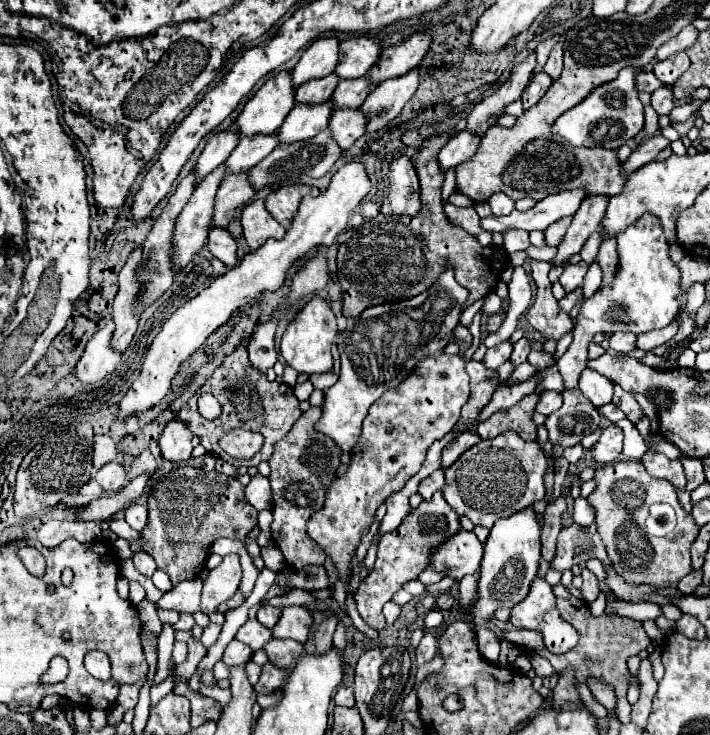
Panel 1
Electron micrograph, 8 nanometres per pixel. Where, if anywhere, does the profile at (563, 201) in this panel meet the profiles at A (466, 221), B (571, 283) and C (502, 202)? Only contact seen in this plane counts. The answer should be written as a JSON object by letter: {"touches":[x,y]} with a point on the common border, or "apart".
{"A":{"touches":[483,227]},"B":"apart","C":{"touches":[504,215]}}

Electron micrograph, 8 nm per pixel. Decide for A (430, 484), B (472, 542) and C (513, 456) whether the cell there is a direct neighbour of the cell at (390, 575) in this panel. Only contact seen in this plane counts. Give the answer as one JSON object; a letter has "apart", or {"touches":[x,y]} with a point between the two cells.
{"A":{"touches":[432,495]},"B":{"touches":[441,543]},"C":{"touches":[449,504]}}

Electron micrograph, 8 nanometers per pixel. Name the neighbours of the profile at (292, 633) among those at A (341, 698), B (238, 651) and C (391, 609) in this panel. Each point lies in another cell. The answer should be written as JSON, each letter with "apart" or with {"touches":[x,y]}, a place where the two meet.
{"A":"apart","B":"apart","C":"apart"}

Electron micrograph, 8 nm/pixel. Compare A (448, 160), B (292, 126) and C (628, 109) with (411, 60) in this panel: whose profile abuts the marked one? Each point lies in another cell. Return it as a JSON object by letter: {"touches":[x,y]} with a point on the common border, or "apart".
{"A":"apart","B":"apart","C":"apart"}

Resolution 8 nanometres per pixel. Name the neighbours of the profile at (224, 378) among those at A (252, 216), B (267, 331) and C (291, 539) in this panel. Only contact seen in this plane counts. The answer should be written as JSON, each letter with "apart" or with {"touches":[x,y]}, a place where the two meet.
{"A":"apart","B":{"touches":[249,359]},"C":{"touches":[292,425]}}

